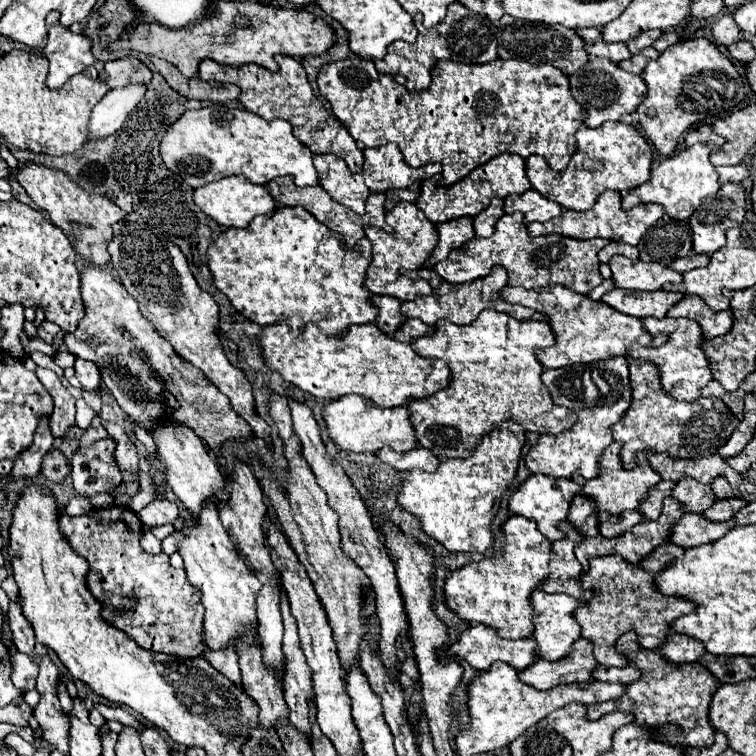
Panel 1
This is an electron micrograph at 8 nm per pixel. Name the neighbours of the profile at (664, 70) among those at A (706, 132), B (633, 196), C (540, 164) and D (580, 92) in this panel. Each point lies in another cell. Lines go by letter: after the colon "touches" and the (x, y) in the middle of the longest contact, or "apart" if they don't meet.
A: touches (694, 127)
B: touches (674, 153)
C: touches (645, 136)
D: touches (645, 93)

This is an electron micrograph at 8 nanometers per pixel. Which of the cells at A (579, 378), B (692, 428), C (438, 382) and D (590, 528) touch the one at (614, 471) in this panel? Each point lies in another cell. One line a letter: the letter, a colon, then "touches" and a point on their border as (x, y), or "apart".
A: touches (598, 464)
B: touches (621, 456)
C: apart
D: touches (590, 498)

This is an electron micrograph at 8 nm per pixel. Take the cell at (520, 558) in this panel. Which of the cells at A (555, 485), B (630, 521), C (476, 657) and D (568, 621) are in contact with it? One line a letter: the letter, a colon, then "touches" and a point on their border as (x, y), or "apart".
A: touches (536, 526)
B: apart
C: touches (499, 634)
D: touches (532, 612)

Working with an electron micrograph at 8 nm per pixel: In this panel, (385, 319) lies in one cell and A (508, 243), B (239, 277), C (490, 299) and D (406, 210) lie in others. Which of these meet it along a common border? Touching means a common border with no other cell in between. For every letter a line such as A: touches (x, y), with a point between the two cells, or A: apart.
A: apart
B: touches (376, 306)
C: touches (400, 311)
D: touches (389, 295)

